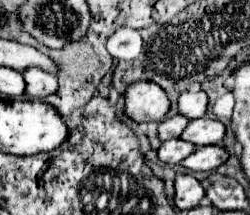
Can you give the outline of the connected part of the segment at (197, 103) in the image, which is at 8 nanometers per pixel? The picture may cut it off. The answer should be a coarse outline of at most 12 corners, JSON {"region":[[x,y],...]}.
{"region":[[186,91],[178,99],[180,113],[188,119],[204,117],[208,95]]}

